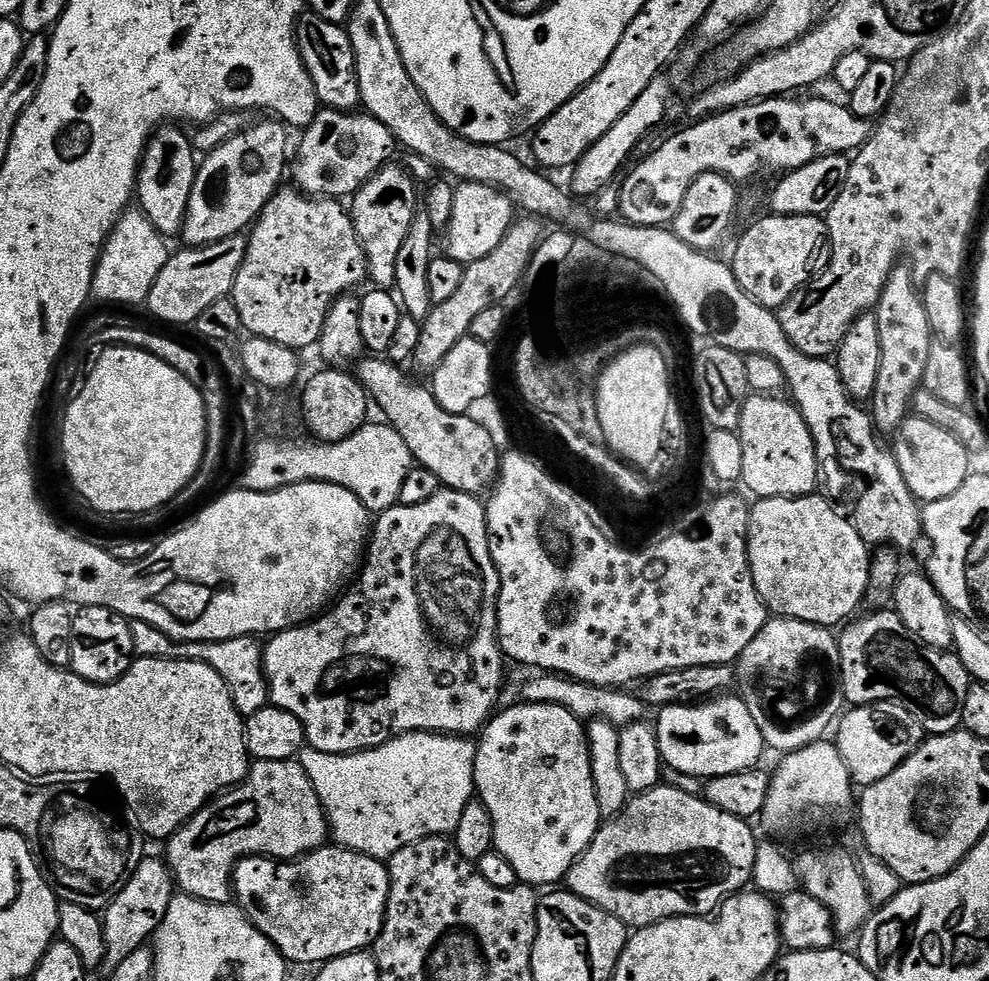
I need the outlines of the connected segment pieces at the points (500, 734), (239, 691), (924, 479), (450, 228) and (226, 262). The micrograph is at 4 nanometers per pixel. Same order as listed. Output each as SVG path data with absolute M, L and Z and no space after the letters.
M516 702L513 708L508 708L505 712L497 711L489 719L482 735L479 737L476 746L476 765L474 766L474 778L476 779L475 795L480 803L486 806L490 818L494 822L494 842L492 847L495 852L502 854L510 866L514 866L514 874L517 881L523 882L528 886L556 886L556 884L567 877L568 871L575 866L580 855L590 846L590 842L596 836L596 831L600 829L602 817L598 806L598 794L594 794L594 778L590 770L590 750L588 749L588 734L585 725L580 717L562 706L553 704L526 704Z
M141 620L130 623L130 634L134 642L134 653L139 659L158 658L159 660L197 660L210 666L226 682L234 698L234 706L240 715L247 718L258 710L269 707L268 681L264 679L264 649L255 636L239 636L229 640L212 640L208 644L186 644L172 640L162 630Z
M912 414L902 422L893 440L896 441L890 444L890 449L897 458L906 486L917 501L929 504L950 498L950 494L954 494L954 490L968 480L970 453L954 434L950 434L950 430L942 430L942 426L934 426L934 422Z
M478 182L457 183L453 194L453 213L446 227L448 241L442 248L443 255L465 266L478 262L478 258L486 258L486 254L494 251L513 224L512 211L512 199L500 189Z
M241 234L222 238L222 242L214 242L201 248L185 247L184 252L173 251L166 266L162 266L162 274L154 278L146 308L164 324L195 325L198 314L202 314L206 306L218 302L218 298L231 297L232 287L246 258L247 249L248 237Z

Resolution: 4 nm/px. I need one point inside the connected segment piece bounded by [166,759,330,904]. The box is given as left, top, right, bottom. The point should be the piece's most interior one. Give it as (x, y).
(275, 811)

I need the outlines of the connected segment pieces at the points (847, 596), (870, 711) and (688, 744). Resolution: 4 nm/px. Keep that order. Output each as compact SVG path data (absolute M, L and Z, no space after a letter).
M820 494L757 499L755 503L748 513L750 574L769 613L786 620L821 624L829 630L835 629L835 624L851 621L857 615L856 607L865 603L872 565L870 546L859 536L851 519L836 512L833 501Z
M897 704L849 707L839 717L835 732L836 749L842 754L842 762L846 762L846 770L852 775L853 785L861 789L868 788L874 782L882 782L886 774L894 774L894 770L898 770L898 766L910 758L912 751L920 747L926 736L924 727Z
M721 694L695 704L672 704L669 708L659 709L657 720L654 720L660 759L673 772L681 772L697 778L711 778L720 775L734 774L748 769L755 769L760 764L760 755L766 752L762 730L754 723L754 714L739 695Z

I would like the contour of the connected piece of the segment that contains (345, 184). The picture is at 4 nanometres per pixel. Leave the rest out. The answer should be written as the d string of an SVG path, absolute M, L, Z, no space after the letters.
M337 108L317 111L314 122L303 129L296 161L291 161L290 176L305 196L317 198L351 198L374 173L393 159L396 139L378 122L378 118L360 110L339 112Z

